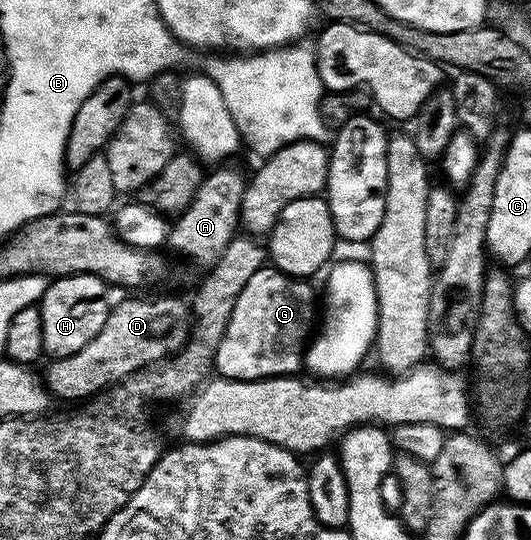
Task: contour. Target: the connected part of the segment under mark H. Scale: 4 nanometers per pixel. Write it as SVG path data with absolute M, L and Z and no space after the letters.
M94 274L57 276L46 285L39 309L43 320L43 348L50 359L71 356L99 336L111 309L108 292L107 284Z

